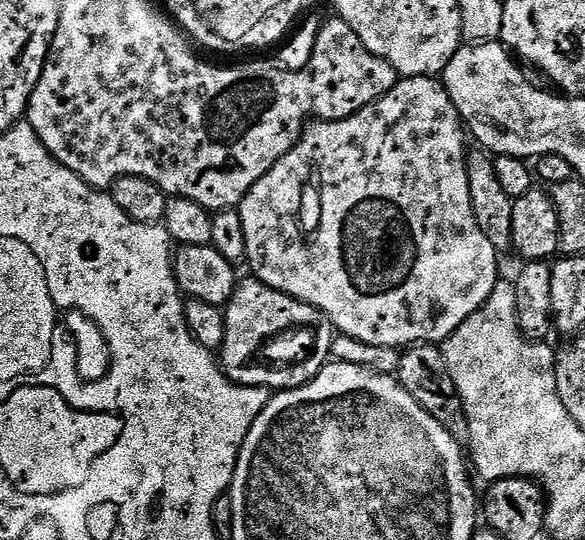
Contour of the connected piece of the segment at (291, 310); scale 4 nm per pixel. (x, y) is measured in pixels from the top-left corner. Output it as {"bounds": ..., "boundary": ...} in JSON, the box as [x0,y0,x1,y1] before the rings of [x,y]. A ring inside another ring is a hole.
{"bounds":[221,278,324,390],"boundary":[[[254,278],[240,279],[235,285],[235,293],[225,305],[225,342],[221,349],[221,367],[233,383],[243,384],[246,388],[265,388],[265,382],[273,382],[273,390],[307,384],[322,370],[322,359],[313,362],[269,362],[265,354],[250,353],[259,348],[259,340],[263,340],[263,336],[271,336],[271,332],[279,332],[279,328],[287,328],[287,324],[321,324],[324,320],[323,313],[305,302],[294,300],[292,296],[273,290]],[[243,363],[251,364],[251,372],[267,372],[267,376],[249,374],[247,378],[241,378],[239,370]],[[269,376],[283,376],[283,380],[269,380]]]}

